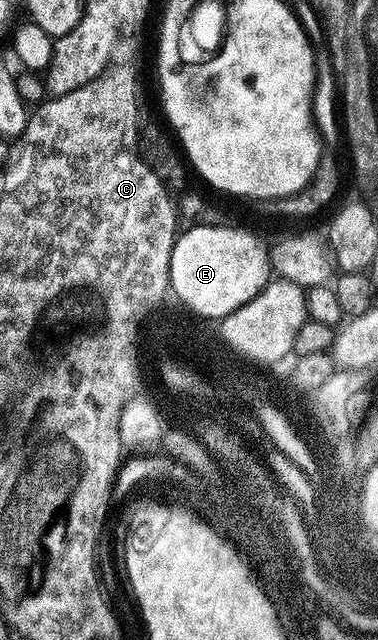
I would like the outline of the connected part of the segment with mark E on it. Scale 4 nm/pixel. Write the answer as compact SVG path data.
M242 226L215 227L212 230L186 228L176 239L171 254L171 281L169 284L173 295L176 295L182 306L191 303L203 314L221 315L225 311L241 309L261 288L267 286L273 272L268 259L268 248L251 231L242 231Z

